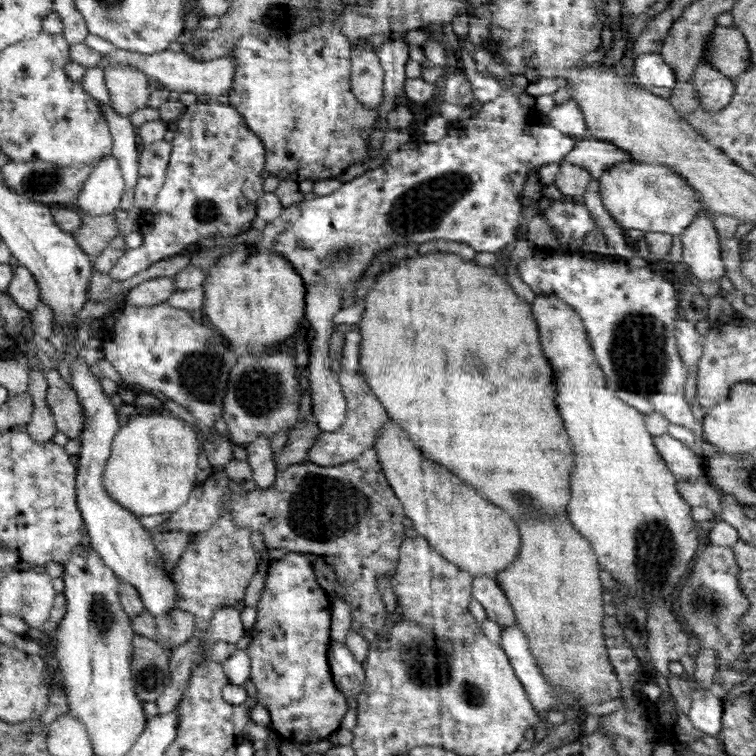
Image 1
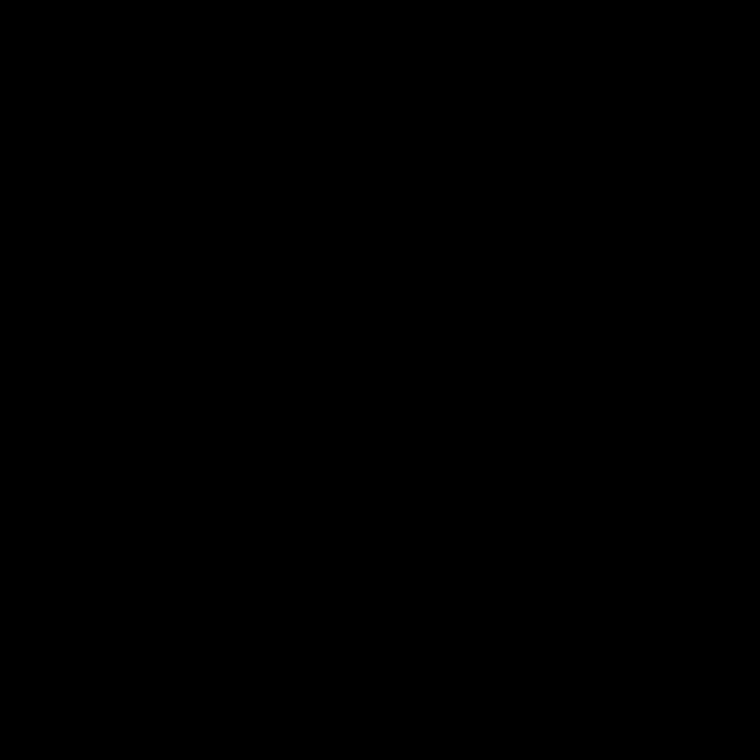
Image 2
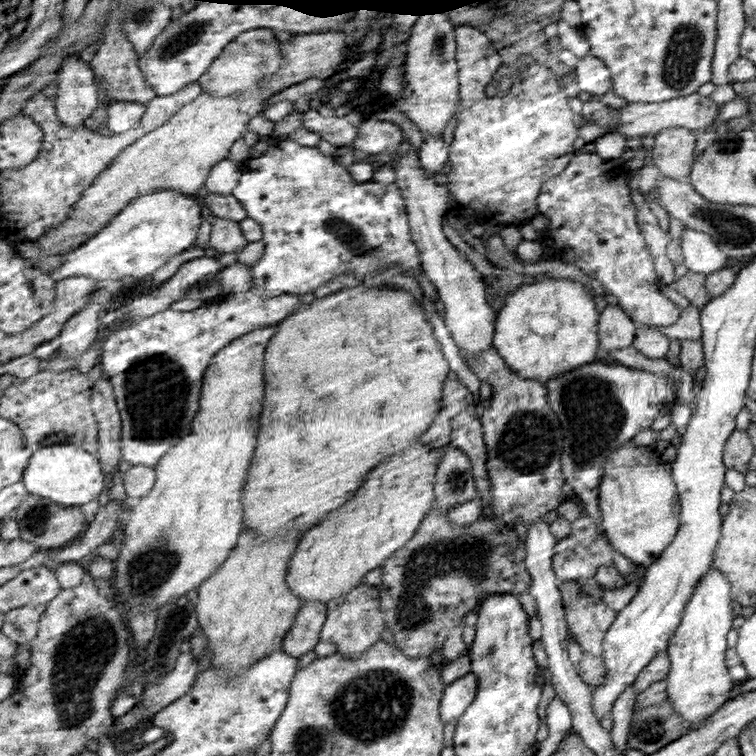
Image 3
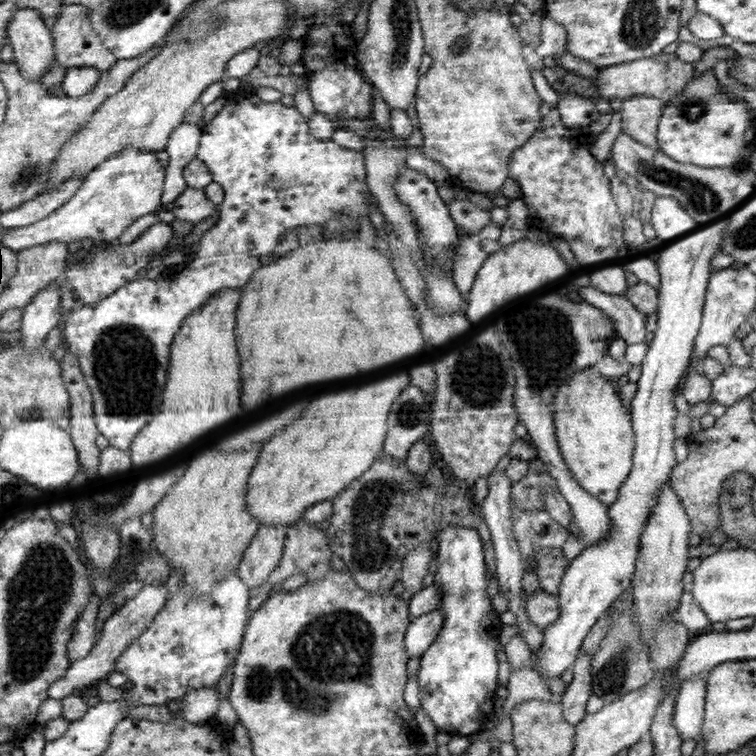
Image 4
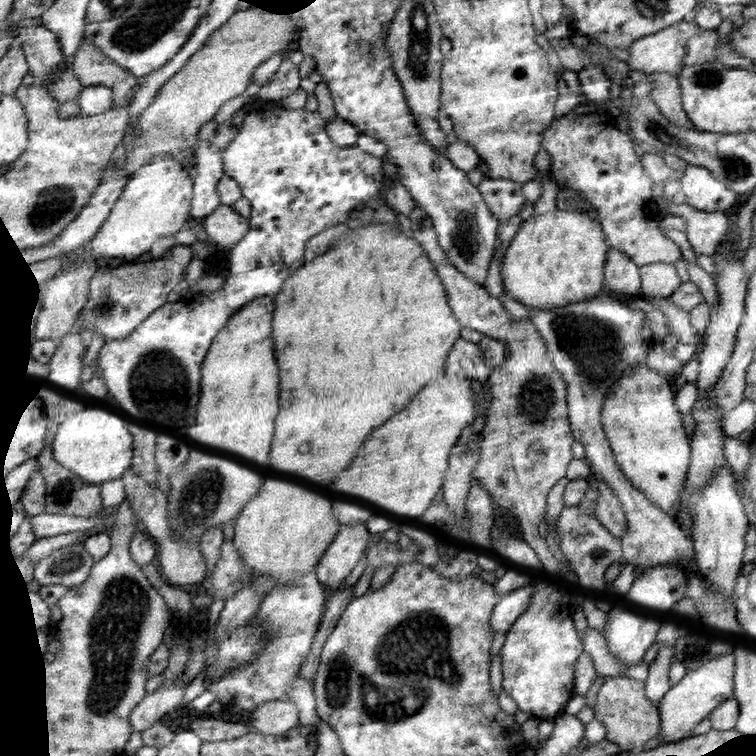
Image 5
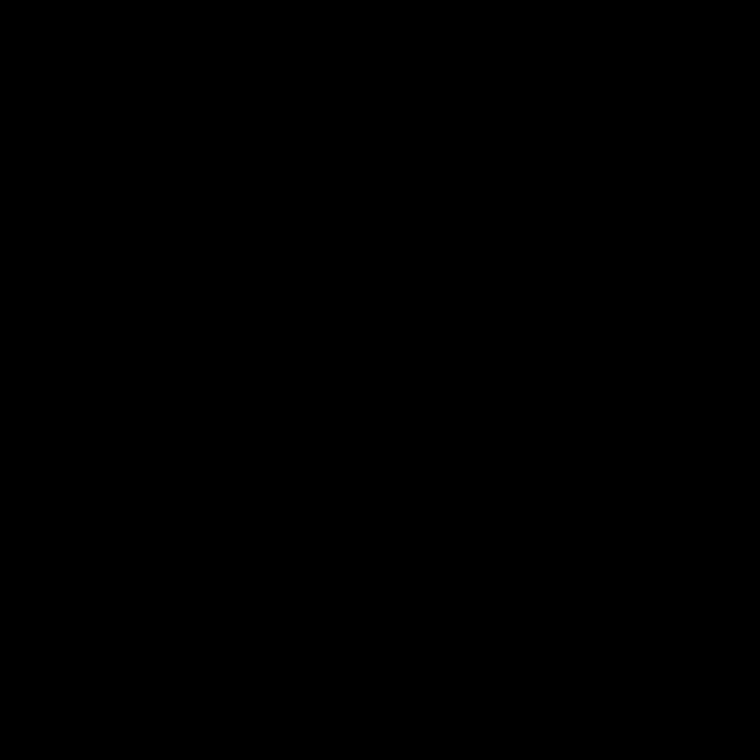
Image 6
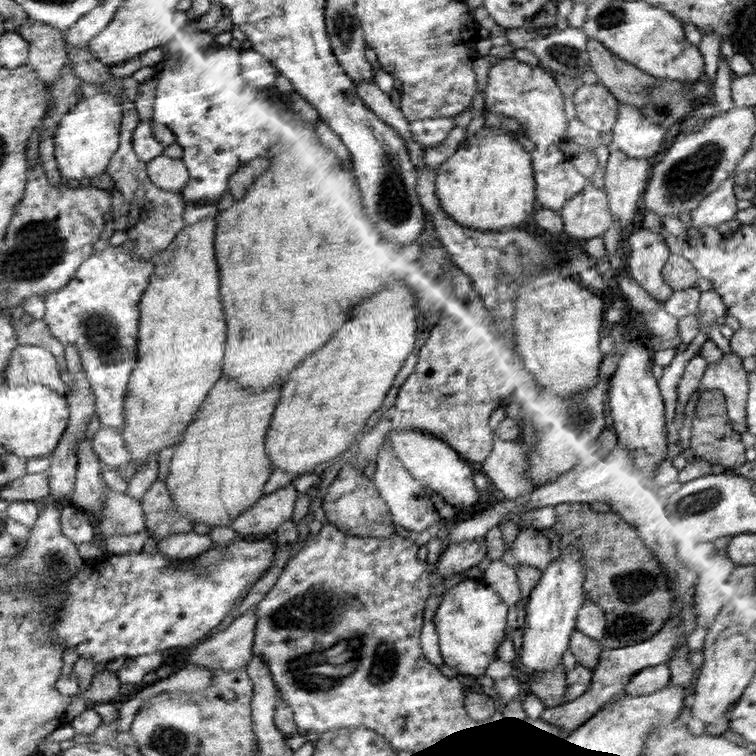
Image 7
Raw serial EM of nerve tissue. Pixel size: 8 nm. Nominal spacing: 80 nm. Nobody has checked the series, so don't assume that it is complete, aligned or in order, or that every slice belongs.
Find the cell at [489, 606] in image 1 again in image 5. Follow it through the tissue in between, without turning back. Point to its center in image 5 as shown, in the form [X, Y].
[350, 544]

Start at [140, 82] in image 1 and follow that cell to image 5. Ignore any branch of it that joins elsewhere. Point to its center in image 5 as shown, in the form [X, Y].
[666, 95]

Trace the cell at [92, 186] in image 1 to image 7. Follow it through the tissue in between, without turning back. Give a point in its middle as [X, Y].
[633, 135]

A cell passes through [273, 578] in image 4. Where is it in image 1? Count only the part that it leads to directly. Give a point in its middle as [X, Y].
[433, 593]

